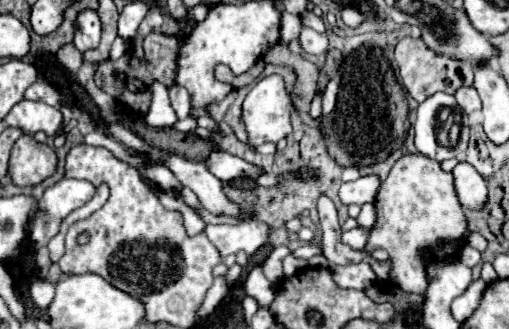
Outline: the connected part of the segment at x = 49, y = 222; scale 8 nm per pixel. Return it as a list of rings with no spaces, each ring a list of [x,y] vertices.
[[[64,178],[50,186],[38,202],[38,214],[30,232],[34,248],[42,248],[58,232],[60,222],[76,208],[84,206],[96,194],[96,186],[86,180]]]

